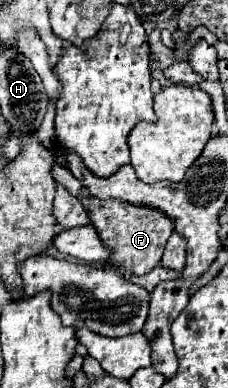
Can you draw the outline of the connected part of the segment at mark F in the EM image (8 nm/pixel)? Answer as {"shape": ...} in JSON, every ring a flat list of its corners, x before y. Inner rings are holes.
{"shape":[[79,196,85,204,85,210,89,212,91,224,97,228,101,240,113,250,111,264,119,272,127,276,143,276,149,270,153,270,163,256,165,244,173,232,171,220,161,214,159,210,145,208,145,206,133,206,123,200,97,200,97,198,83,198]]}

